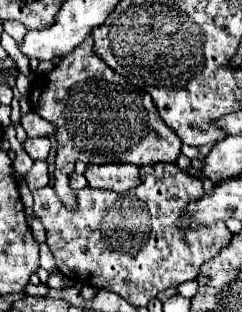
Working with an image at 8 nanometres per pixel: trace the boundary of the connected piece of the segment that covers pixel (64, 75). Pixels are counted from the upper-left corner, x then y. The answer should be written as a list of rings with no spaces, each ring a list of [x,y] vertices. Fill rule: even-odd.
[[[89,37],[49,71],[39,73],[31,83],[29,103],[35,113],[57,127],[57,157],[53,171],[53,189],[67,209],[77,209],[75,197],[69,193],[69,173],[77,161],[83,163],[133,163],[137,167],[151,163],[175,163],[179,157],[179,137],[161,121],[151,97],[111,71],[99,55],[95,55]]]

